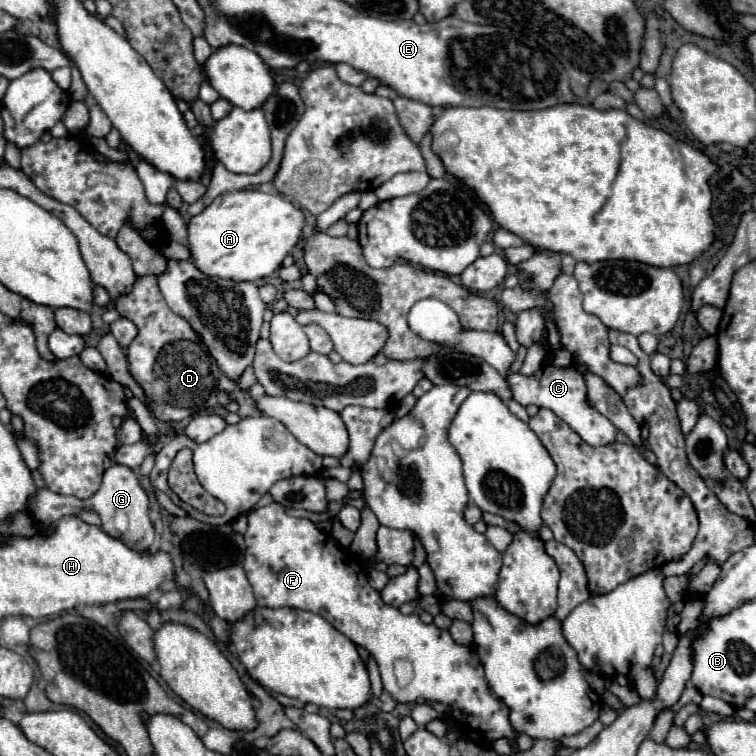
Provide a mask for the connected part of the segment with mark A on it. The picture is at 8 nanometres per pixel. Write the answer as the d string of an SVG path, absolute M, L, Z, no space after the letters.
M238 190L218 196L206 210L188 222L192 262L206 276L234 282L254 282L274 274L302 236L304 214L280 194Z

